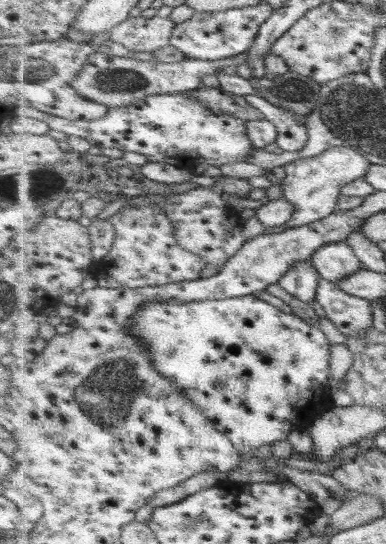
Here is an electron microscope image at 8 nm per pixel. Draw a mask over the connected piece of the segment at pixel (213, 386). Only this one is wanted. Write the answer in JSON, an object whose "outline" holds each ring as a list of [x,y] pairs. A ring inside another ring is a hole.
{"outline":[[[249,295],[217,301],[193,301],[189,303],[179,303],[179,301],[159,303],[159,301],[153,301],[153,303],[145,305],[141,311],[137,312],[136,317],[137,319],[133,319],[133,329],[143,341],[147,341],[149,353],[153,355],[153,363],[155,363],[157,371],[161,371],[167,379],[171,379],[181,391],[185,391],[185,396],[189,396],[193,400],[193,404],[197,404],[197,408],[201,408],[201,412],[205,413],[205,416],[214,422],[221,433],[229,436],[229,439],[236,444],[236,448],[241,454],[249,453],[254,447],[285,441],[291,435],[293,429],[310,425],[315,417],[329,409],[326,385],[327,379],[331,375],[329,361],[331,361],[331,347],[334,344],[327,339],[327,335],[321,329],[305,323],[299,315],[285,313],[271,303]]]}

